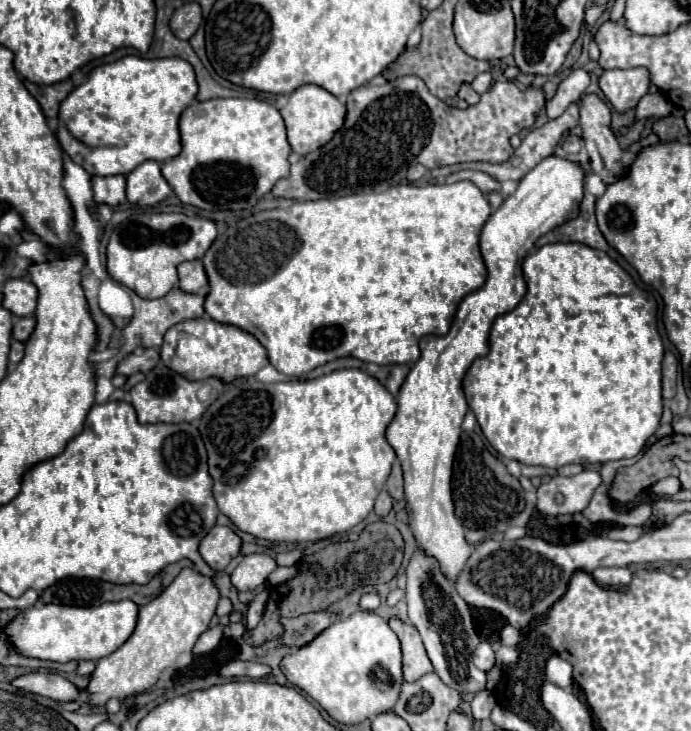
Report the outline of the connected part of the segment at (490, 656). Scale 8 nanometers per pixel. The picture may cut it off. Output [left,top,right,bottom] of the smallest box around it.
[473,642,495,672]

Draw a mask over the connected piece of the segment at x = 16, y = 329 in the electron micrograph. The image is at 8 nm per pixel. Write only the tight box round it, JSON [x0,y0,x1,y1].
[13,316,35,342]

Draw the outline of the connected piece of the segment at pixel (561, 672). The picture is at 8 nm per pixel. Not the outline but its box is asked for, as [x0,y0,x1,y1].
[545,654,573,688]

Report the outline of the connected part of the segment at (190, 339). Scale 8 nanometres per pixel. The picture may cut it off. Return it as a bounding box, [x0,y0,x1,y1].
[161,318,269,382]

